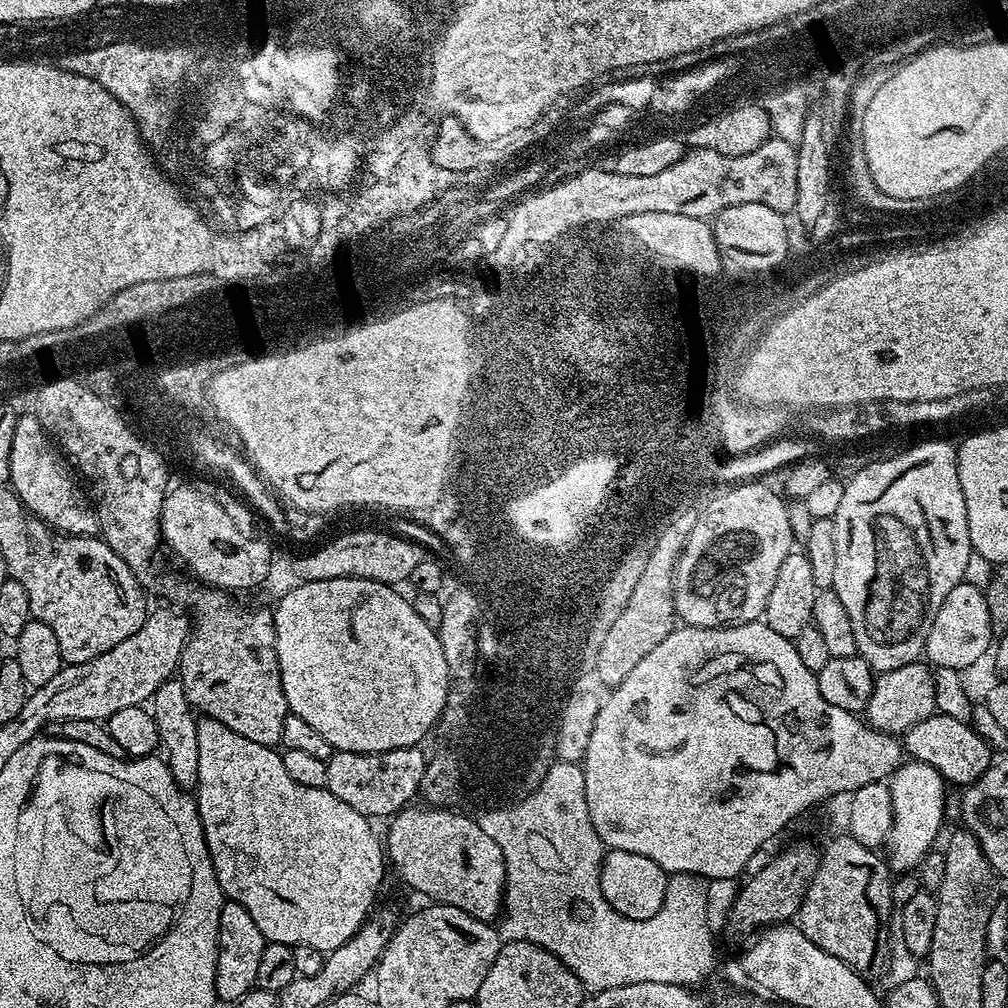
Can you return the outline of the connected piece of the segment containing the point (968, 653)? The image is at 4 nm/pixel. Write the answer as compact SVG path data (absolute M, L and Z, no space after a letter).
M961 582L946 594L938 614L934 614L934 626L930 626L930 634L926 638L924 656L929 665L936 668L958 668L967 670L976 664L984 655L989 655L994 644L991 630L990 612L987 610L985 593L969 582Z

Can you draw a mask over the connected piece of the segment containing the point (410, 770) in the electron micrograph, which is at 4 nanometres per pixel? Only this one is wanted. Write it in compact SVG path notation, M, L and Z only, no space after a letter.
M420 746L385 752L333 751L326 766L326 788L330 794L334 794L334 798L342 798L346 806L354 806L358 814L369 818L392 818L417 799L427 766L428 757Z

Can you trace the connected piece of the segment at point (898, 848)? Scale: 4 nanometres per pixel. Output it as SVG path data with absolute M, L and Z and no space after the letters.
M908 760L901 764L890 778L893 824L884 844L889 869L896 874L917 869L933 849L944 820L944 788L946 781L936 768L928 763Z

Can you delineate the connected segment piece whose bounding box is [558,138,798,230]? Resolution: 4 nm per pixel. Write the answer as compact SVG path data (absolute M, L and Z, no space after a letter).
M770 138L758 150L741 156L723 156L711 146L685 151L674 166L662 170L662 174L649 176L627 176L620 178L620 172L614 170L614 178L620 180L620 192L606 192L606 196L574 196L574 198L558 198L558 228L574 227L577 230L587 225L606 224L614 218L622 218L622 214L635 209L665 211L671 214L689 215L691 219L707 221L730 206L742 206L746 202L758 202L762 206L770 206L770 210L778 210L785 214L796 208L798 194L798 160L796 148L785 141Z

